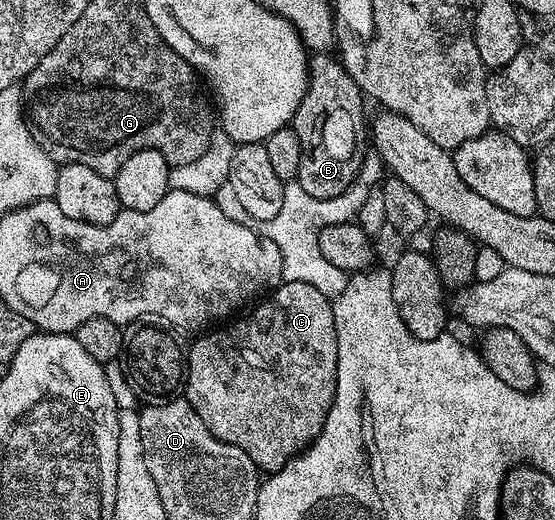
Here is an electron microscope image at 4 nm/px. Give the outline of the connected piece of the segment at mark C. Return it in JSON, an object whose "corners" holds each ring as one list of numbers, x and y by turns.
{"corners":[[285,280,283,283,277,285,275,289,271,290,255,308,256,307,257,309,254,310,253,313,245,312,243,315,240,315,245,315,245,317,237,316,231,323,221,324,219,327,208,331,213,331,213,333,205,332,203,335,200,335,205,335,205,337,198,338,193,345,190,345,190,348,187,350,188,363,182,393,187,401,192,404,194,411,202,419,202,423,206,423,206,427,210,427,210,431,219,441,225,441,234,447,242,447,242,451,246,451,246,455,250,455,250,459,256,464,257,470,278,471,287,461,292,460,297,453,304,452,304,450,315,441,317,435,319,435,322,427,326,423,326,415,330,411,332,400,336,394,338,339,336,338,336,328,334,327,332,301,322,291,318,291,318,287,310,287,310,283]]}

